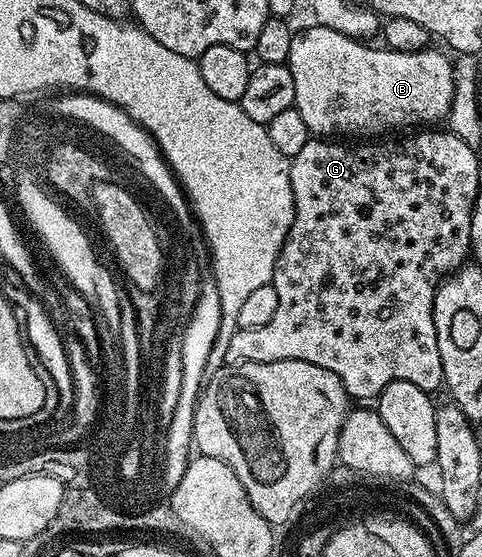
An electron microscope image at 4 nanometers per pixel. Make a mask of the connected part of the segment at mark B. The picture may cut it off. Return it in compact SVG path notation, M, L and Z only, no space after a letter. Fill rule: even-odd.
M318 23L312 27L294 35L287 61L291 78L295 78L295 106L303 114L310 133L321 138L377 138L384 128L409 130L414 126L433 126L436 120L444 121L448 117L455 90L455 64L443 53L436 52L436 47L420 48L418 52L396 52L384 46L369 48L373 46L347 38L339 30Z

